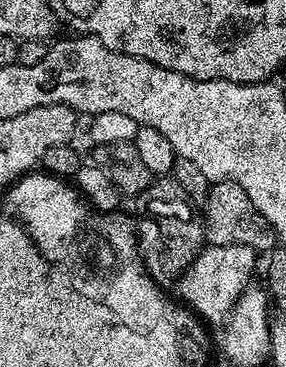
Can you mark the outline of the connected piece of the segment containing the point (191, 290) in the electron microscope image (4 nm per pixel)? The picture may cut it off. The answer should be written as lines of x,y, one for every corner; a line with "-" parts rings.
209,245
201,250
196,257
188,262
189,270
185,273
181,285
185,290
182,291
180,300
192,312
196,313
202,322
208,323
210,326
220,326
225,323
237,301
243,295
245,289
250,288
253,280
253,268
259,261
258,254
254,253
251,247
243,247
242,245

